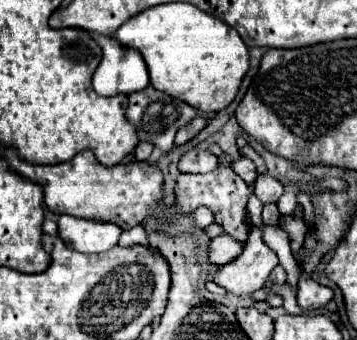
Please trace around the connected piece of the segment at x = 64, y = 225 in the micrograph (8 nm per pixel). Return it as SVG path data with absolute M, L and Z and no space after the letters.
M63 214L59 218L59 238L67 248L83 254L99 254L113 248L121 236L121 228L109 222L91 222Z

